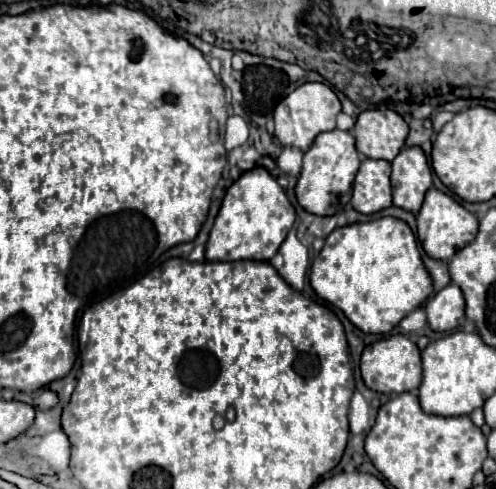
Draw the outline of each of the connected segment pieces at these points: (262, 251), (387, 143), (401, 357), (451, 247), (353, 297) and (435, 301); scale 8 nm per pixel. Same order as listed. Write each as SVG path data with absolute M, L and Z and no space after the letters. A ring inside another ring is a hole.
M261 166L243 172L227 190L207 240L205 260L271 260L295 222L295 208L277 180Z
M365 110L357 116L353 136L357 150L367 158L393 160L407 138L407 122L395 110Z
M393 334L385 340L377 340L371 346L367 346L361 354L361 376L365 380L365 386L383 392L383 394L401 394L417 390L421 384L421 352L415 342L411 342L403 334Z
M429 188L423 200L421 210L417 212L417 236L423 244L423 250L437 260L447 262L459 248L467 246L479 230L479 220L465 210L453 196L447 196L445 192L437 188Z
M391 216L335 228L313 260L309 280L319 298L343 310L367 334L389 334L433 292L415 234L403 220Z
M449 284L425 304L427 322L435 332L461 328L465 322L465 298L459 286Z

